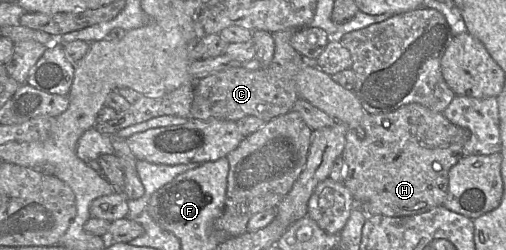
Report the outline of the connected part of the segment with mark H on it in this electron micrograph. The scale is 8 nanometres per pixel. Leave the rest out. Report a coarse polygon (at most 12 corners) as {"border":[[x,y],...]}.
{"border":[[411,103],[348,126],[367,215],[443,202],[469,131]]}

